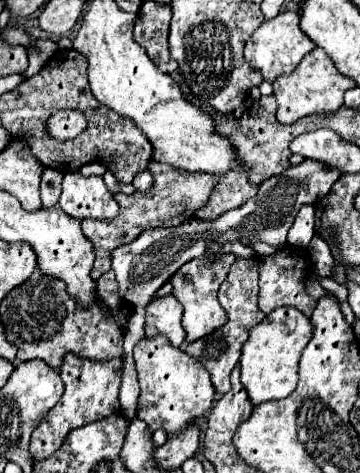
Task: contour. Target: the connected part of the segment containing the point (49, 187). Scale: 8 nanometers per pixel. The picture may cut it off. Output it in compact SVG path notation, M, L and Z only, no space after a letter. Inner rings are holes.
M45 168L43 180L41 180L41 200L43 208L51 208L57 204L61 196L61 182L63 182L63 172L55 168Z

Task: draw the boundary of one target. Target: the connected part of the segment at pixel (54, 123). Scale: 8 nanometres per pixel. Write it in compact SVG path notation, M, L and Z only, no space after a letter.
M59 110L47 122L49 136L55 140L73 140L87 128L87 120L77 110Z

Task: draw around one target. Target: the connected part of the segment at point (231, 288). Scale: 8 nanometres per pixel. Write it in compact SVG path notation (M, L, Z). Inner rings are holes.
M237 258L235 260L235 264L231 266L231 272L227 274L227 278L223 280L223 284L219 288L219 304L227 310L227 316L229 316L227 324L223 328L215 330L213 334L195 340L193 344L189 344L185 348L193 358L197 358L211 372L213 386L221 394L225 394L229 390L231 370L239 362L241 346L245 344L251 328L257 326L265 318L265 314L259 312L259 308L257 308L257 292L259 292L259 286L257 286L257 278L259 278L257 264L259 264L257 258Z

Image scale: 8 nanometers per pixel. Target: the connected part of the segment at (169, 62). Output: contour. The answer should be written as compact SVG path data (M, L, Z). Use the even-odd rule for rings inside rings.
M145 2L135 20L135 40L153 60L161 72L175 72L177 62L169 54L169 20L171 10L157 6L155 2Z

